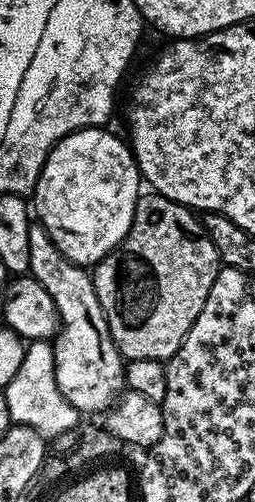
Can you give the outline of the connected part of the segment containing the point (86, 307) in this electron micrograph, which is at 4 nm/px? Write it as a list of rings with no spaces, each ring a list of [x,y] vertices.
[[[39,223],[29,224],[28,250],[30,251],[30,267],[28,273],[42,287],[46,287],[46,295],[54,299],[58,332],[54,338],[54,375],[58,379],[58,387],[62,395],[81,414],[103,414],[115,402],[118,394],[125,388],[125,358],[120,356],[118,347],[110,335],[110,327],[106,323],[106,315],[102,311],[102,303],[98,303],[98,295],[94,291],[92,274],[85,266],[76,265],[62,251],[58,251],[50,235]]]

